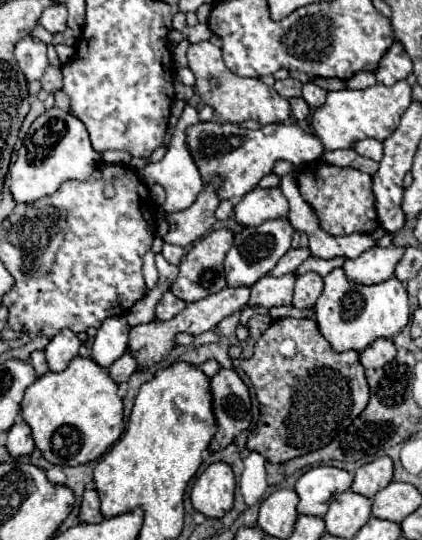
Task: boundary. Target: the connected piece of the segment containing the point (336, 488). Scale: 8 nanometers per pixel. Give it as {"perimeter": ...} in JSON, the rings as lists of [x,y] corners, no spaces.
{"perimeter":[[[313,467],[305,471],[295,483],[295,493],[299,495],[297,511],[301,515],[323,517],[327,513],[329,499],[351,487],[353,475],[337,467]]]}

